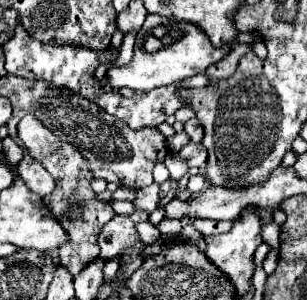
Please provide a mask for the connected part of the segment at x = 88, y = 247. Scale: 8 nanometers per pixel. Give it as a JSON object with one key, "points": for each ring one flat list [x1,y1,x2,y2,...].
{"points":[[36,115,22,117,22,121,18,123,18,137,24,143,24,149,36,161,40,161,56,181,54,191,44,197,44,205,52,211,52,215,56,215,56,219,60,219,60,225,68,231,68,243,64,243,64,247,58,247,60,263,64,263,64,267,68,267,72,275,78,275,88,263,92,263,92,259,98,259,98,235,102,227,114,217,114,211,92,191,90,181,94,179,94,175,92,171,88,171,84,155,70,143,60,141,48,127,38,123]]}

